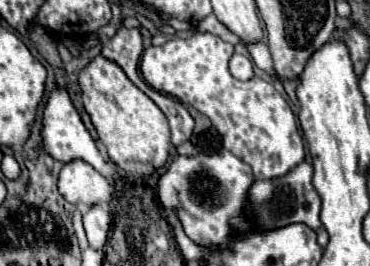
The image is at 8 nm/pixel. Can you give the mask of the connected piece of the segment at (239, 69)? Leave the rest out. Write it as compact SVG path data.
M234 54L230 58L230 74L236 80L250 80L254 76L252 72L252 62L244 54Z

